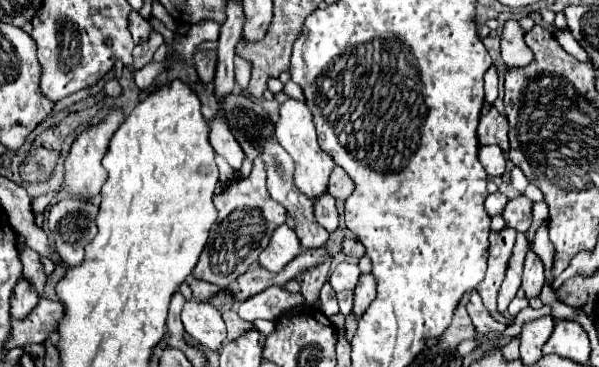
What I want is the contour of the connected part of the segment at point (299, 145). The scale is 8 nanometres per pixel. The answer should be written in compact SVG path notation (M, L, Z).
M288 99L286 103L280 105L280 119L276 123L276 139L278 143L290 153L290 157L294 159L296 171L294 171L294 185L314 203L318 201L322 195L328 193L328 177L334 169L334 159L324 153L316 141L316 129L312 123L312 115L310 109L296 99Z

